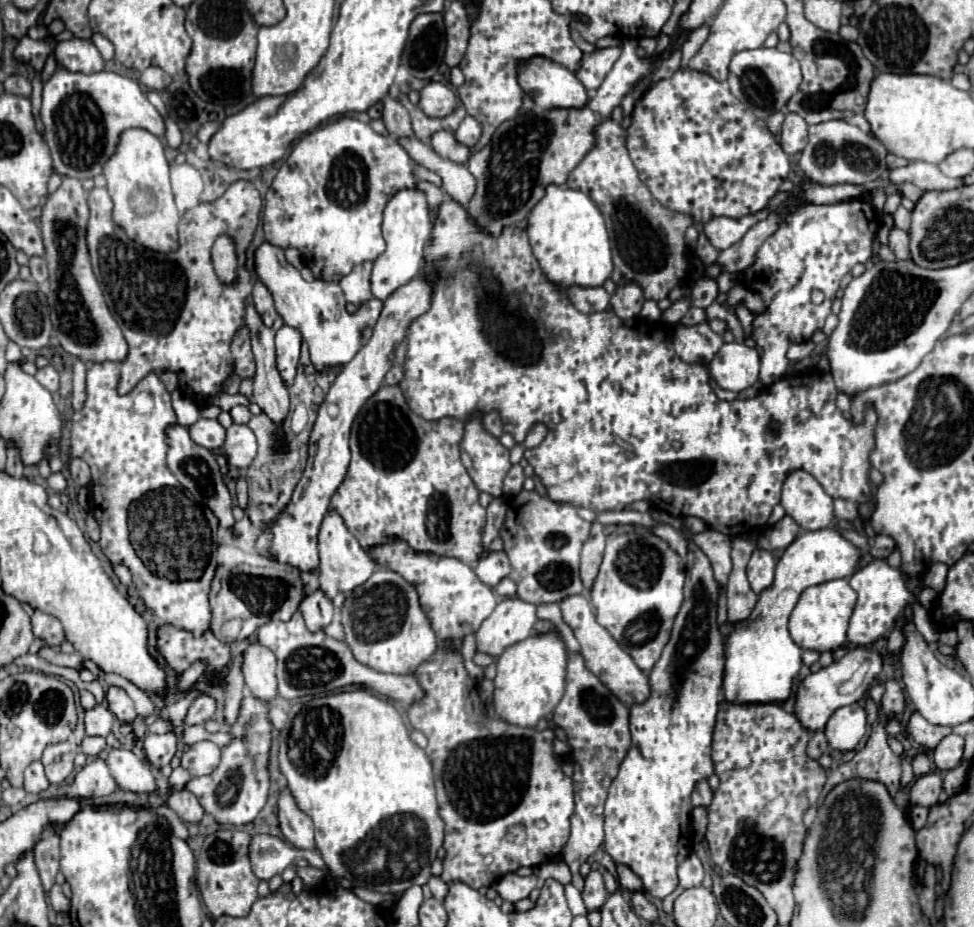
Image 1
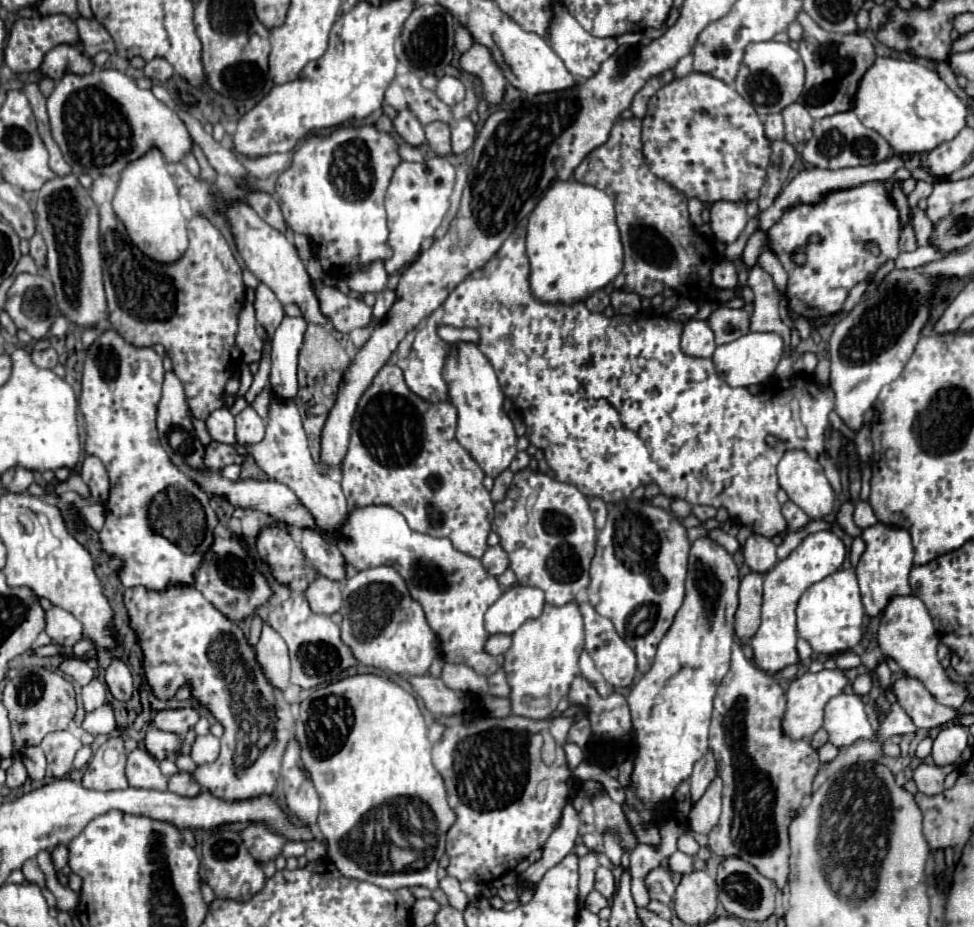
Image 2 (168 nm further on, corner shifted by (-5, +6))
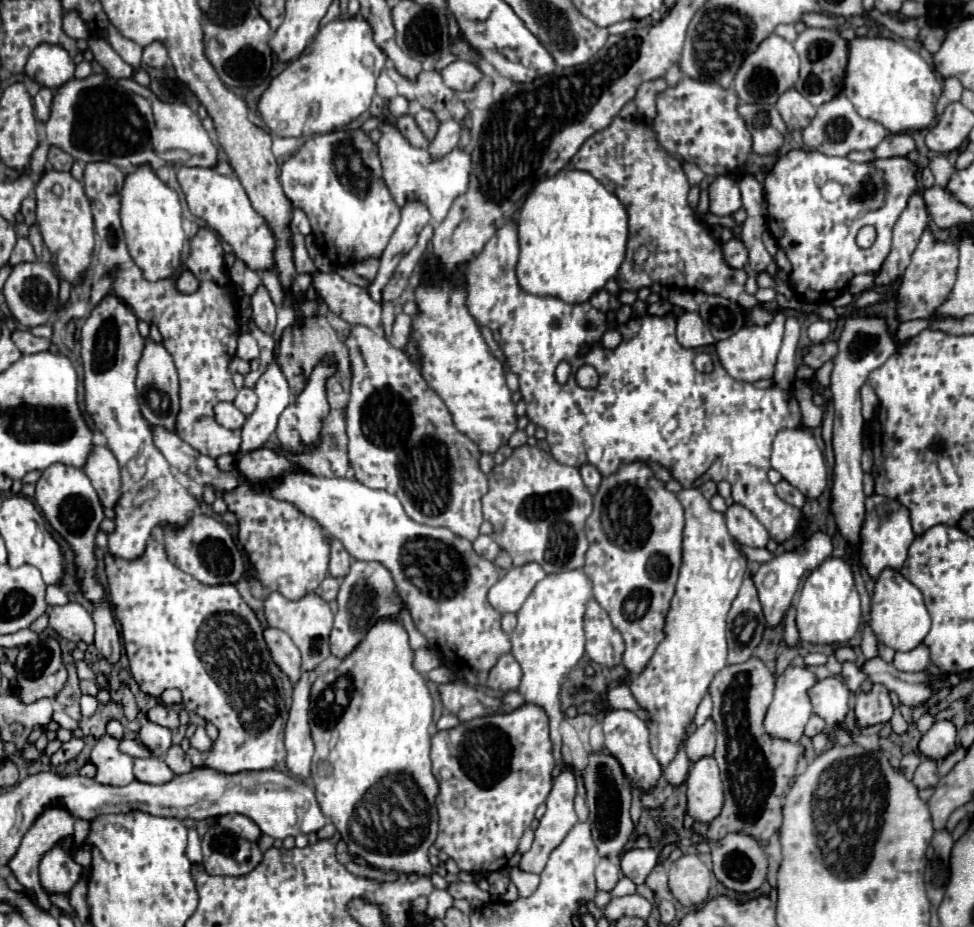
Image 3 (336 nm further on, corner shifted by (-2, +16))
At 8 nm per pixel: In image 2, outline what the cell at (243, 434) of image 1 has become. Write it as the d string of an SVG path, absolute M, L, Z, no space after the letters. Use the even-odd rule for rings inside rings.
M247 406L243 412L235 416L235 432L239 444L251 446L255 442L261 442L263 430L265 430L265 420L259 418L251 406Z

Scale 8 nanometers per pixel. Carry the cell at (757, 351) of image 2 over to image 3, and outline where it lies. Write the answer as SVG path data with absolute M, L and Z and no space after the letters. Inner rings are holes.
M778 312L768 326L744 326L730 338L716 342L716 352L720 356L724 370L734 380L740 380L740 382L758 382L758 380L772 378L776 356L778 356L782 336L784 336L784 320L786 320L784 312Z

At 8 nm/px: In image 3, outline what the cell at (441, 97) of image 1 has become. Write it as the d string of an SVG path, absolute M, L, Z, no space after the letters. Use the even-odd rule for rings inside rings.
M456 60L442 70L442 78L452 90L472 90L484 78L484 72L474 62Z

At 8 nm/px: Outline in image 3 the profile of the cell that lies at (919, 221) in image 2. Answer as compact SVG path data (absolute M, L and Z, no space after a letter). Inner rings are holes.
M926 230L912 254L912 262L906 268L900 288L898 288L898 318L900 322L914 320L914 318L938 318L936 310L940 304L946 302L954 282L956 282L956 268L958 268L958 248L954 244L938 242L930 230Z

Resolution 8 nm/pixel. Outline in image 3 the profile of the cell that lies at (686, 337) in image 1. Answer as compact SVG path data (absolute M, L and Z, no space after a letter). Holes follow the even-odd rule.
M684 312L678 318L676 338L684 348L700 348L716 342L696 312Z

